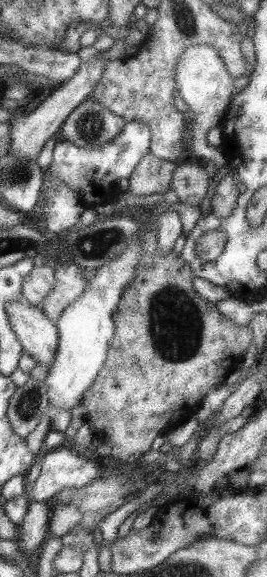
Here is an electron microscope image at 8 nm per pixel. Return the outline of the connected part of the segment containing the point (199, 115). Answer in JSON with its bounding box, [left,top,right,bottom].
[176,46,250,171]

